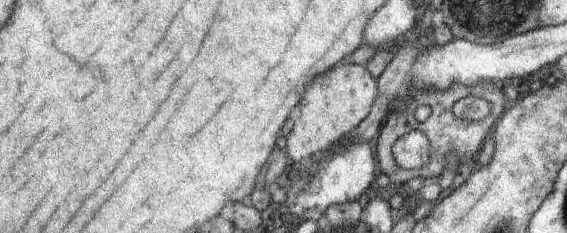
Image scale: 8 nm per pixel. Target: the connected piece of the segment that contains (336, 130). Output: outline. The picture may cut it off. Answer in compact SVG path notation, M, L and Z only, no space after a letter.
M343 62L333 69L317 75L307 87L307 95L303 95L303 103L299 103L297 116L294 117L294 126L286 137L285 148L287 156L295 163L306 163L315 154L321 153L330 146L339 143L357 128L373 109L377 95L375 79L371 71L363 64Z

